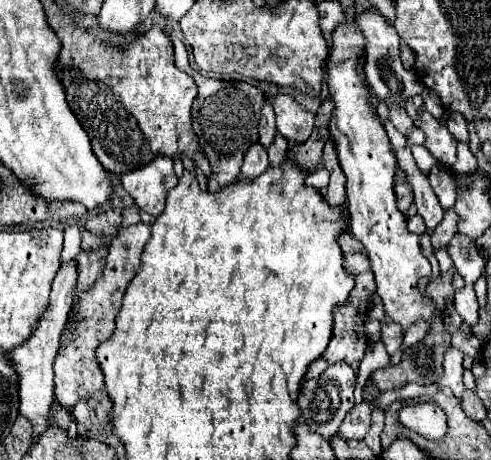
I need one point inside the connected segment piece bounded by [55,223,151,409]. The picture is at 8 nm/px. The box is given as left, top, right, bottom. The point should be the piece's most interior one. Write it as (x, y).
(76, 372)

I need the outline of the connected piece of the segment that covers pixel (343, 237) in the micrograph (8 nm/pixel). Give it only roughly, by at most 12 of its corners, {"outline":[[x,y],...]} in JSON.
{"outline":[[349,229],[341,231],[337,243],[343,253],[361,253],[363,245]]}

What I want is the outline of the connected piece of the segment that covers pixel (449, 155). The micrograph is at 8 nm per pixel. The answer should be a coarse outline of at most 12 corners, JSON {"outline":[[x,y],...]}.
{"outline":[[419,109],[425,147],[439,163],[455,163],[455,137],[427,109]]}

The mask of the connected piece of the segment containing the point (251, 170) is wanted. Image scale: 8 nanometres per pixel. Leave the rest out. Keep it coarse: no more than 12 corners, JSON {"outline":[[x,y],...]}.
{"outline":[[257,143],[245,153],[239,181],[251,181],[269,167],[267,151]]}

